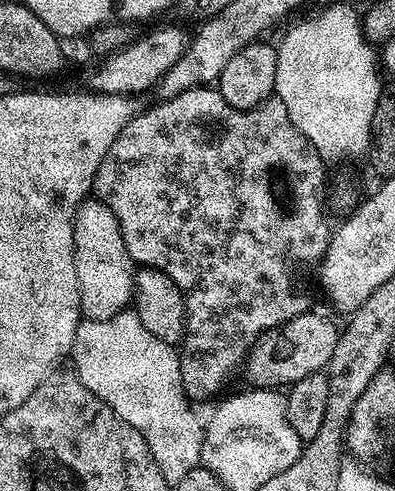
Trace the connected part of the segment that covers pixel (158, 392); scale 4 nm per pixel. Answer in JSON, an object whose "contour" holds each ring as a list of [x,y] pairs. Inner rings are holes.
{"contour":[[[123,311],[112,315],[112,319],[100,319],[99,321],[79,321],[74,348],[72,350],[73,372],[101,401],[108,403],[124,423],[132,423],[140,435],[150,435],[154,441],[153,447],[170,447],[170,441],[176,441],[176,433],[203,433],[204,425],[194,414],[195,406],[184,391],[184,383],[180,379],[180,363],[178,362],[179,350],[170,345],[164,339],[156,339],[144,323],[140,323],[137,313]],[[150,425],[166,425],[164,441],[158,445],[156,435],[152,433]]]}

